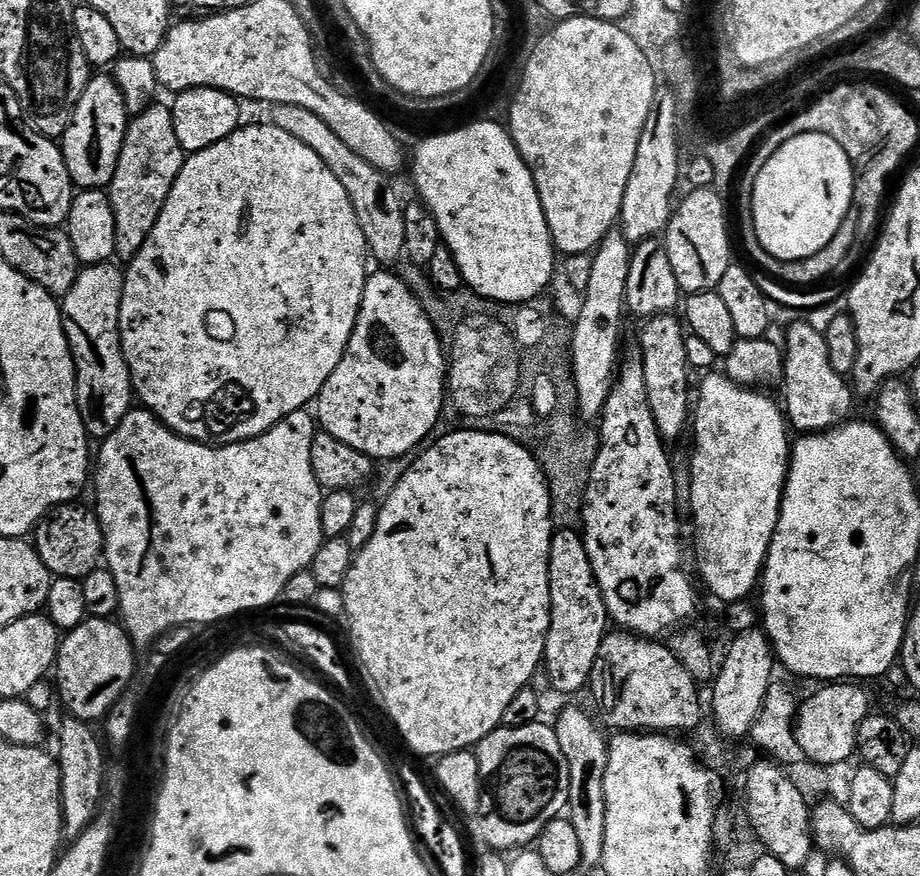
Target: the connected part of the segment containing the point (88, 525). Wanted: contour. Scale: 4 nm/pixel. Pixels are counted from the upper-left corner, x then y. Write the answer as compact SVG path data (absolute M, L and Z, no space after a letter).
M79 503L62 504L53 508L34 529L34 547L53 577L65 576L71 580L83 580L97 568L104 554L104 532L95 511L81 507Z

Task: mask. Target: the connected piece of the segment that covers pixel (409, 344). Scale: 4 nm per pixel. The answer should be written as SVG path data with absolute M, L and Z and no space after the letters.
M376 270L369 275L368 281L364 284L364 293L362 294L362 302L358 310L358 318L354 330L350 334L350 342L348 349L344 351L342 362L338 362L338 366L334 370L334 374L330 374L330 378L326 382L326 386L322 386L320 395L314 404L314 412L318 417L318 424L325 432L329 432L334 438L338 438L338 442L346 442L346 446L352 446L354 450L358 450L362 454L371 456L373 461L383 462L398 458L407 452L416 452L423 445L427 435L430 434L435 424L438 423L445 411L444 400L446 404L446 348L440 342L440 336L435 330L435 326L431 324L430 318L427 317L427 307L420 303L420 299L416 297L415 292L411 292L408 285L404 283L399 275L396 276L392 270Z

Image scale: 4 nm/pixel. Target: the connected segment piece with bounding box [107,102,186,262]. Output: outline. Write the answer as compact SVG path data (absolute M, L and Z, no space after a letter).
M156 102L141 116L131 117L122 154L107 189L114 210L114 238L119 259L130 262L138 250L142 250L146 238L150 238L150 230L154 230L154 222L158 222L158 214L162 214L166 198L170 198L170 190L185 159L186 154L178 142L178 134L174 134L171 107L164 105L163 108L160 102Z

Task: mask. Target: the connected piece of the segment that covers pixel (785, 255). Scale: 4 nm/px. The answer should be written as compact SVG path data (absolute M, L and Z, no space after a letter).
M811 132L783 144L762 166L750 192L755 243L779 260L810 258L838 234L838 226L853 211L856 173L846 150L834 138Z

